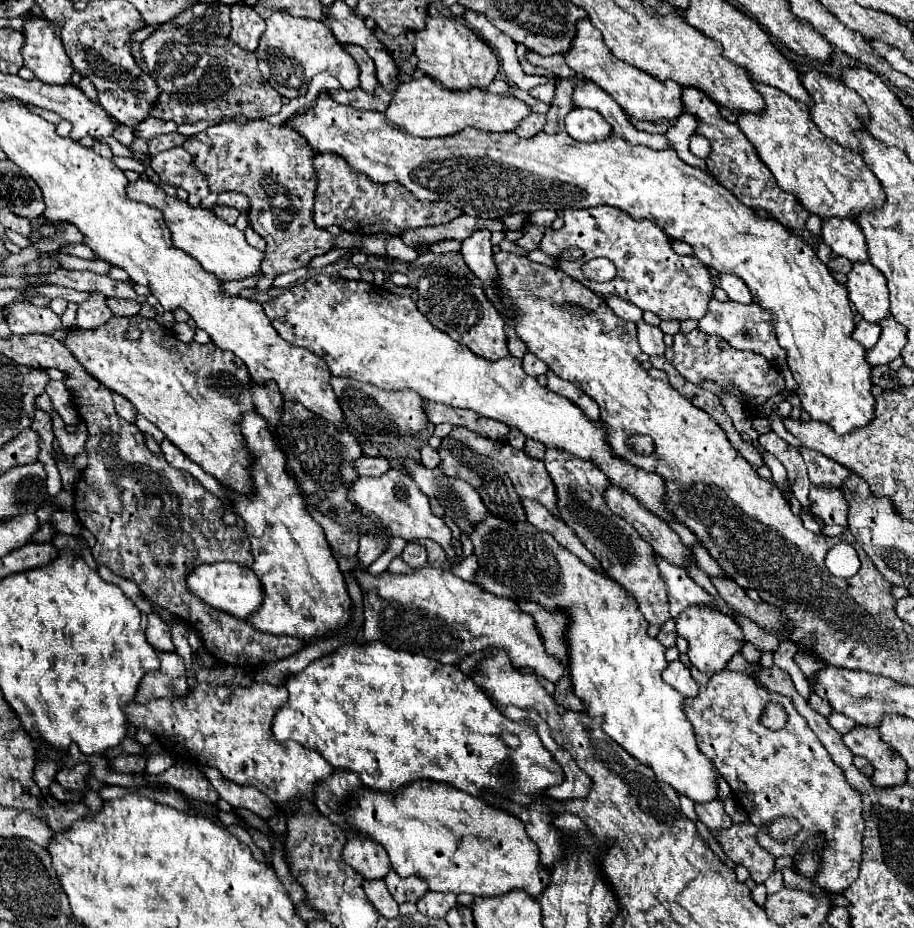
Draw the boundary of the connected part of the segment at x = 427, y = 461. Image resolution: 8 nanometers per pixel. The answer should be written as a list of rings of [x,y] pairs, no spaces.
[[[424,445],[421,449],[421,463],[429,468],[435,468],[440,463],[440,457],[436,450],[434,450],[430,445]]]

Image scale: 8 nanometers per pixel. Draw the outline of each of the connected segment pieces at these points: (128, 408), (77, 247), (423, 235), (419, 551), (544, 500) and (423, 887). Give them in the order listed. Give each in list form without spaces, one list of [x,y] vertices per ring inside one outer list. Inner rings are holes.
[[[113,394],[113,402],[115,402],[115,410],[121,418],[125,418],[127,422],[135,422],[135,408],[133,404],[125,398],[125,396],[119,396],[119,394]]]
[[[63,244],[61,252],[67,252],[67,254],[73,254],[73,256],[79,256],[79,258],[85,258],[85,260],[99,260],[99,258],[95,258],[95,254],[91,252],[91,248],[87,248],[85,244]]]
[[[459,216],[451,220],[449,224],[443,226],[433,226],[433,228],[419,228],[419,230],[407,230],[401,238],[407,242],[407,246],[413,246],[417,242],[435,242],[435,240],[465,240],[471,236],[477,228],[487,228],[487,230],[503,230],[501,220],[483,220],[478,217]]]
[[[407,542],[401,558],[411,566],[411,568],[421,568],[427,564],[427,550],[425,546],[417,544],[417,542]]]
[[[453,428],[449,436],[453,440],[457,440],[463,448],[469,448],[475,454],[481,454],[481,456],[487,456],[487,458],[497,460],[505,468],[505,472],[509,474],[509,478],[511,478],[511,482],[513,482],[513,486],[515,486],[515,490],[517,490],[519,496],[525,496],[525,498],[531,498],[531,500],[541,502],[543,506],[547,506],[547,510],[551,514],[555,514],[559,518],[559,512],[557,512],[557,506],[555,506],[555,502],[557,502],[557,498],[555,498],[555,486],[553,486],[553,482],[551,482],[551,478],[549,478],[543,462],[539,462],[535,458],[529,458],[523,450],[511,448],[509,442],[489,440],[489,438],[483,438],[483,436],[473,434],[473,432],[467,432],[465,428]]]
[[[391,870],[385,878],[385,884],[391,892],[391,896],[401,904],[401,902],[413,902],[417,904],[419,898],[429,890],[425,880],[419,880],[417,876],[409,876],[409,878],[399,878],[395,870]]]

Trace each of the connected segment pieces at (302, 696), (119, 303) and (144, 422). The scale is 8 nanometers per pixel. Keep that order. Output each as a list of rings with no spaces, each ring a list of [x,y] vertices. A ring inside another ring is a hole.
[[[383,642],[343,644],[311,662],[305,670],[289,674],[283,686],[289,690],[289,700],[275,712],[275,740],[297,740],[305,748],[317,750],[333,768],[355,772],[371,790],[393,792],[403,784],[427,778],[451,784],[471,796],[479,796],[481,790],[493,790],[527,806],[531,798],[563,780],[561,766],[543,748],[535,728],[505,718],[483,688],[457,666],[445,666],[421,654],[399,652]]]
[[[107,298],[107,306],[117,316],[135,316],[141,310],[141,304],[137,300],[119,300],[119,298]]]
[[[137,414],[135,424],[142,433],[153,436],[158,443],[161,443],[165,439],[164,434],[140,414]]]

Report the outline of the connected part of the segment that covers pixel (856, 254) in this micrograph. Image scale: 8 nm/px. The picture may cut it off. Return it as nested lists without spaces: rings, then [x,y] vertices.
[[[823,220],[821,238],[837,256],[845,256],[855,262],[869,260],[865,236],[853,220]]]

